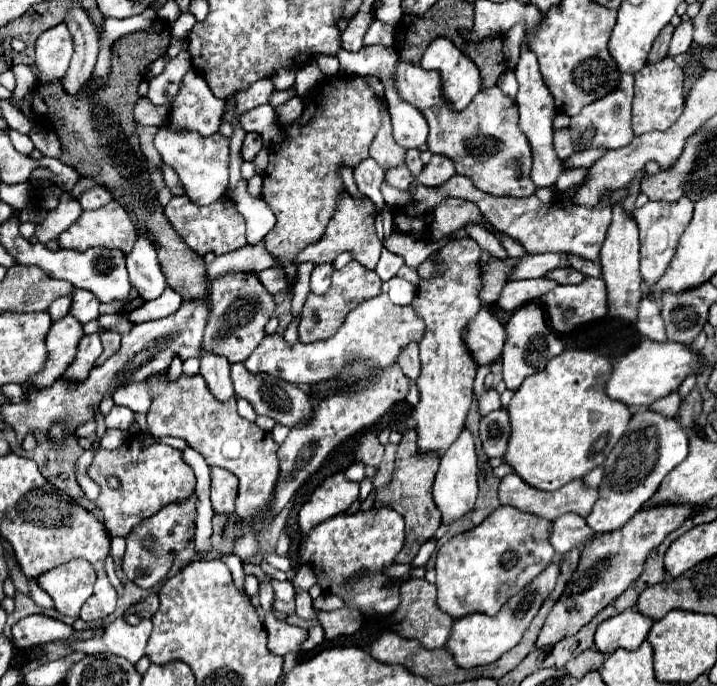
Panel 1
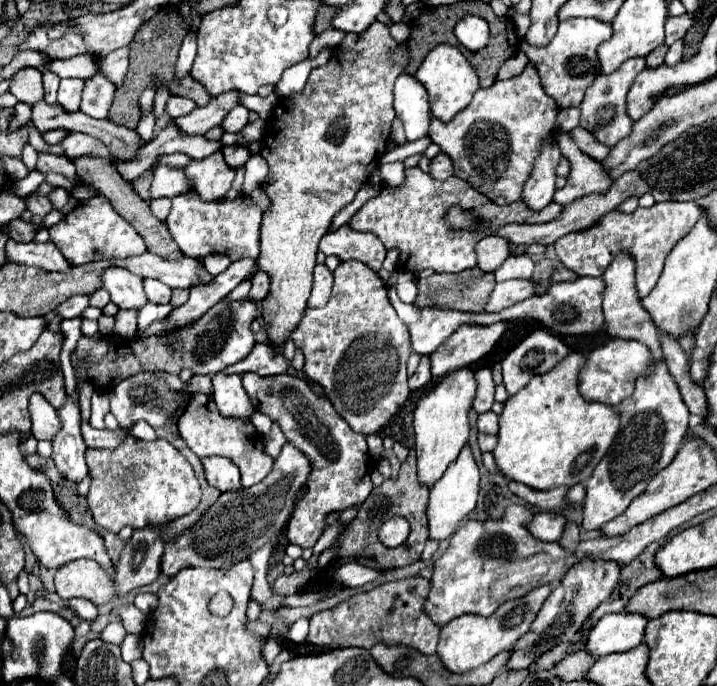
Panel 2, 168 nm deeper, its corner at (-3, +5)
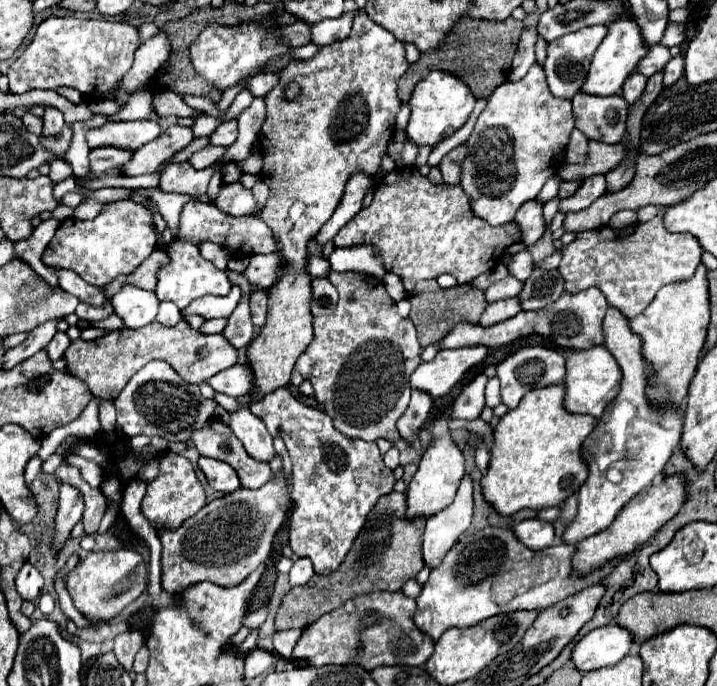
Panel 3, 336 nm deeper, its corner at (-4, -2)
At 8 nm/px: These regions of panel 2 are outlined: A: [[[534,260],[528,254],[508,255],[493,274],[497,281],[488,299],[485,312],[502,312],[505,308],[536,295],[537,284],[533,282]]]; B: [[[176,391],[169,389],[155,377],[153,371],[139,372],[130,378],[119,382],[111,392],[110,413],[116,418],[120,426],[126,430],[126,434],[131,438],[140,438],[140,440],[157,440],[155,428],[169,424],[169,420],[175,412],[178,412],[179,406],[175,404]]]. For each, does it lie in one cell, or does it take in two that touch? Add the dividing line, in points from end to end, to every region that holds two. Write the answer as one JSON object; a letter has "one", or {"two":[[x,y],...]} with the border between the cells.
{"A":{"two":[[530,279],[512,278],[497,283]]},"B":{"two":[[124,428],[139,420],[149,423],[154,428]]}}

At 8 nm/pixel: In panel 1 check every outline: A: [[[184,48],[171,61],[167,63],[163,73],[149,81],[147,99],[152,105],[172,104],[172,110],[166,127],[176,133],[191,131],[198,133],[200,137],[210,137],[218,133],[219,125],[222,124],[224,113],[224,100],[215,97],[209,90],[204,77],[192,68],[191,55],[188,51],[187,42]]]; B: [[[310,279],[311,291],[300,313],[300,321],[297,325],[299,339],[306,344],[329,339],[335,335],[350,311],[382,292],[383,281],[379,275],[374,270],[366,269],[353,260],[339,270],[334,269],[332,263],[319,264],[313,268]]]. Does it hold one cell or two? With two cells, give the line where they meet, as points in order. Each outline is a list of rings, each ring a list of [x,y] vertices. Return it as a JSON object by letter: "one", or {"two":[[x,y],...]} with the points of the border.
{"A":{"two":[[192,68],[180,80],[178,91],[172,99],[172,103]]},"B":{"two":[[335,269],[332,272],[330,284],[325,292],[318,295],[310,292]]}}

